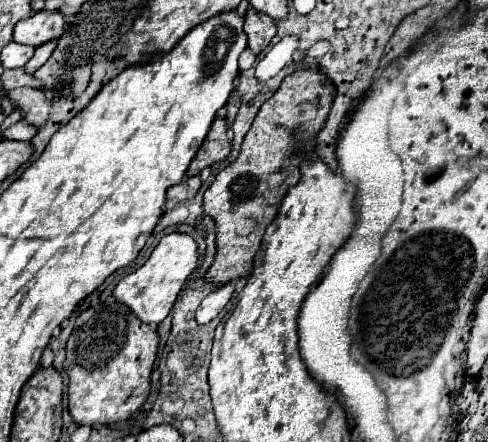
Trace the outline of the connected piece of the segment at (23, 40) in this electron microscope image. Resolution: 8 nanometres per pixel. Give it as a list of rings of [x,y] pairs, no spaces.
[[[41,10],[31,14],[25,20],[19,20],[13,30],[13,40],[19,44],[29,44],[29,46],[39,46],[47,40],[53,40],[63,34],[63,14],[59,10]]]

